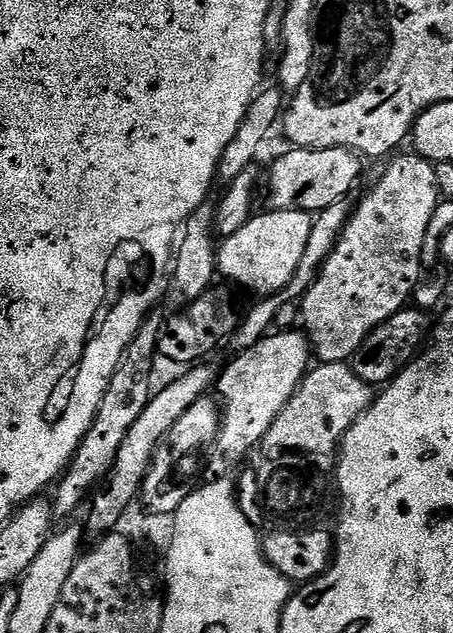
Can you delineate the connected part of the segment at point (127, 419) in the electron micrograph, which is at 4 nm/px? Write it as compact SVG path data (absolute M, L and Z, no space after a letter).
M154 307L140 326L140 330L131 344L125 349L120 368L116 370L107 392L104 393L100 410L88 430L87 436L81 441L81 446L74 454L69 468L56 485L55 491L57 490L57 492L51 502L53 517L56 521L68 521L67 518L76 512L81 502L88 499L90 492L108 474L118 456L119 447L123 444L124 437L130 431L131 424L135 424L135 420L139 418L141 411L149 403L150 372L158 355L157 344L166 319L162 307Z

